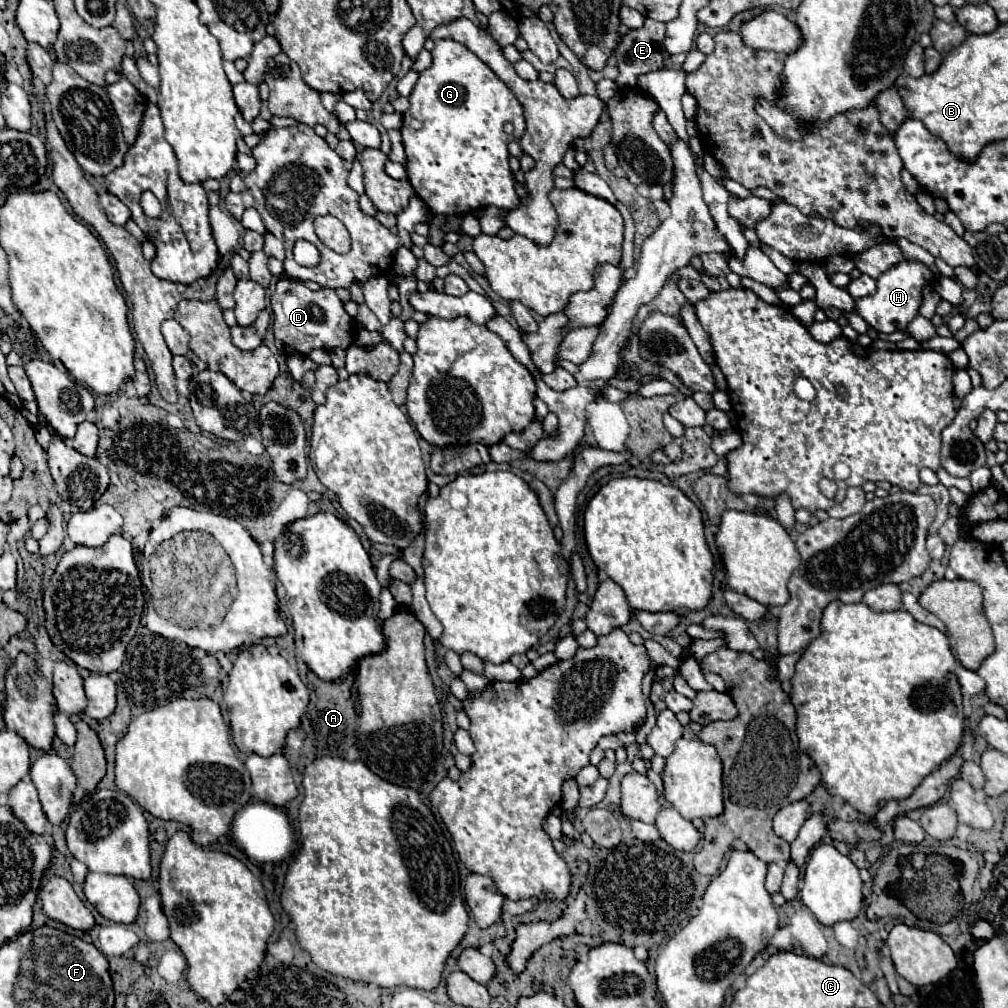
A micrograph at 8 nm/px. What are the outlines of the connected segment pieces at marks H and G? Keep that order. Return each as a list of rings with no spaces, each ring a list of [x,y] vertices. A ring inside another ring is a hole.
[[[903,260],[901,264],[893,266],[891,270],[883,272],[877,278],[877,292],[873,296],[855,300],[855,314],[861,316],[869,324],[869,328],[877,330],[879,334],[891,334],[895,330],[903,330],[919,310],[923,298],[923,286],[931,284],[933,278],[935,276],[923,264]]]
[[[437,40],[435,42],[435,48],[431,50],[431,56],[433,56],[433,64],[431,68],[423,70],[419,74],[419,80],[409,96],[409,110],[403,114],[403,126],[401,126],[401,136],[403,136],[403,146],[405,146],[405,154],[407,154],[407,162],[405,162],[405,168],[407,168],[407,178],[411,182],[411,186],[415,188],[415,194],[425,202],[425,206],[433,212],[433,214],[469,214],[469,212],[475,212],[479,208],[485,208],[485,206],[499,206],[499,208],[505,208],[505,210],[515,210],[519,206],[519,198],[515,194],[515,182],[513,182],[513,172],[509,170],[509,152],[507,152],[507,142],[511,140],[519,140],[521,134],[525,132],[525,120],[523,120],[523,106],[519,104],[519,100],[513,96],[513,92],[491,72],[491,68],[479,60],[471,50],[467,50],[463,44],[455,42],[455,40]],[[417,118],[423,126],[419,130],[411,128],[411,120]]]

